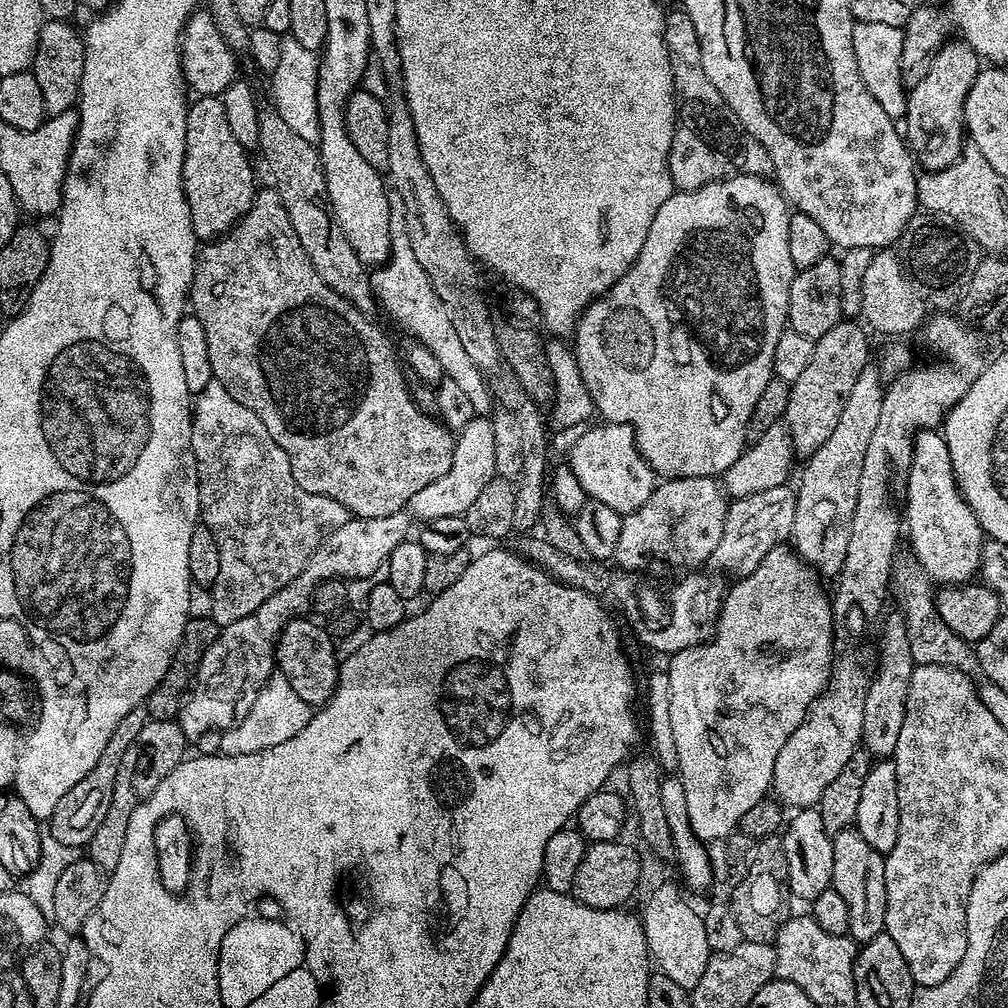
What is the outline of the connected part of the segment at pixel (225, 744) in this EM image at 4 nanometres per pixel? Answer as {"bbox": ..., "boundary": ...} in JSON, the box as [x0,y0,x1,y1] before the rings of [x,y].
{"bbox":[220,670,313,757],"boundary":[[[278,670],[273,671],[271,678],[259,691],[258,698],[254,700],[246,718],[221,733],[220,753],[223,756],[238,757],[241,754],[258,753],[259,750],[286,742],[287,739],[294,738],[295,734],[300,734],[303,727],[309,725],[313,711],[310,704],[303,702],[302,698],[294,693],[286,676]]]}

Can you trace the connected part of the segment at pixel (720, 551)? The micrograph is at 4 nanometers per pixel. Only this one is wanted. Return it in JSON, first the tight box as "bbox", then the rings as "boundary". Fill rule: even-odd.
{"bbox":[710,484,796,578],"boundary":[[[788,484],[761,490],[759,494],[750,494],[741,500],[732,500],[724,519],[722,539],[718,541],[710,561],[711,567],[733,572],[736,578],[749,576],[762,558],[770,554],[770,550],[783,545],[791,537],[795,509],[796,493]]]}

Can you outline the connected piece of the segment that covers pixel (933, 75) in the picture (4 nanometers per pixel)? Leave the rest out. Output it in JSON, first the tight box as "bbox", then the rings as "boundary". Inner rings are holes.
{"bbox":[903,38,982,172],"boundary":[[[952,38],[941,45],[932,57],[926,76],[908,92],[908,109],[903,120],[907,125],[907,143],[918,154],[921,169],[938,172],[959,158],[966,140],[964,127],[964,103],[966,94],[978,78],[982,67],[979,54],[960,38]],[[920,152],[920,156],[919,156]]]}

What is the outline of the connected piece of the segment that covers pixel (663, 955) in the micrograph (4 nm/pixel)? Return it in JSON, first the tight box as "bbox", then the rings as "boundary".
{"bbox":[640,882,712,990],"boundary":[[[670,882],[658,885],[640,910],[641,924],[648,952],[655,965],[683,989],[692,990],[702,978],[712,953],[706,937],[703,915],[680,896],[679,885]]]}

